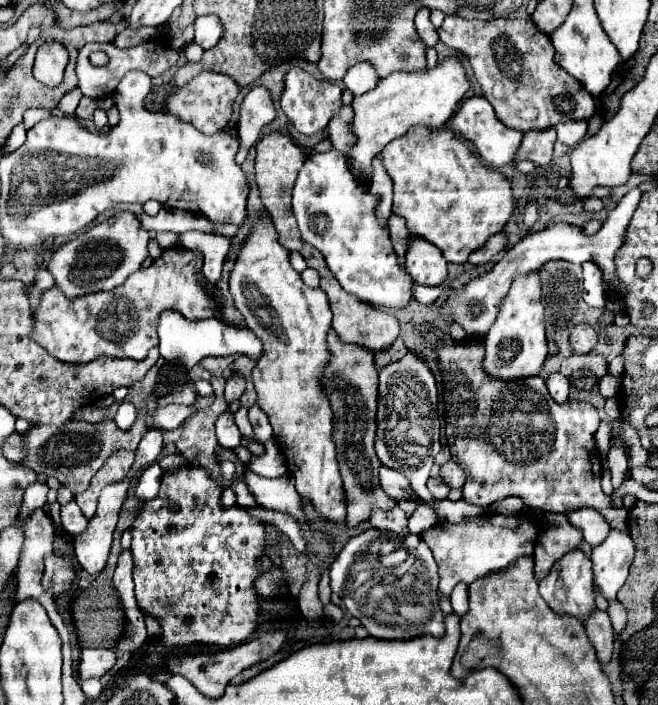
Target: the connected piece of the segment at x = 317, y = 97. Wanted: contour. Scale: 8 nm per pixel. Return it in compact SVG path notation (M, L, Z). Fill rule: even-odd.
M291 67L285 75L285 87L283 93L279 97L279 105L283 109L283 113L289 117L289 121L293 123L293 127L311 137L315 133L325 131L329 119L341 111L343 103L341 103L341 87L333 85L333 83L325 83L315 79L311 73L303 71L301 67Z

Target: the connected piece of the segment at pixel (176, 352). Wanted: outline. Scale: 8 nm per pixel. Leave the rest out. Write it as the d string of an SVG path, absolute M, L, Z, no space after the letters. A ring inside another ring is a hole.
M165 309L159 315L157 333L159 333L161 357L167 363L175 363L175 365L185 367L185 371L191 371L205 357L237 357L237 355L243 355L243 357L257 363L259 357L263 355L263 341L247 325L227 323L219 317L187 319L185 315L181 315L175 309Z

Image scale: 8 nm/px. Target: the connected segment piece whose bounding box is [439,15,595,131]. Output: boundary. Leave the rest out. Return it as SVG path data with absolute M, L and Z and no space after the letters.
M447 15L439 27L439 39L469 59L485 99L509 129L543 131L565 121L591 119L595 111L593 97L553 61L551 39L529 19L469 21L459 15Z

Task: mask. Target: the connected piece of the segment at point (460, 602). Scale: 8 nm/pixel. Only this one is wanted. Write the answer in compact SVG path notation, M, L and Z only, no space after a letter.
M459 583L453 593L451 593L451 605L453 605L453 611L457 615L463 615L467 611L467 585L465 583Z

